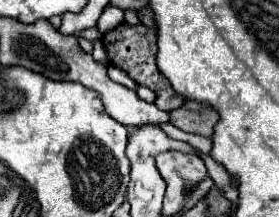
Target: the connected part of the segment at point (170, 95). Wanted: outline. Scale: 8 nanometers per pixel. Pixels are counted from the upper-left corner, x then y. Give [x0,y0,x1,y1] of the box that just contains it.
[102,23,184,111]

